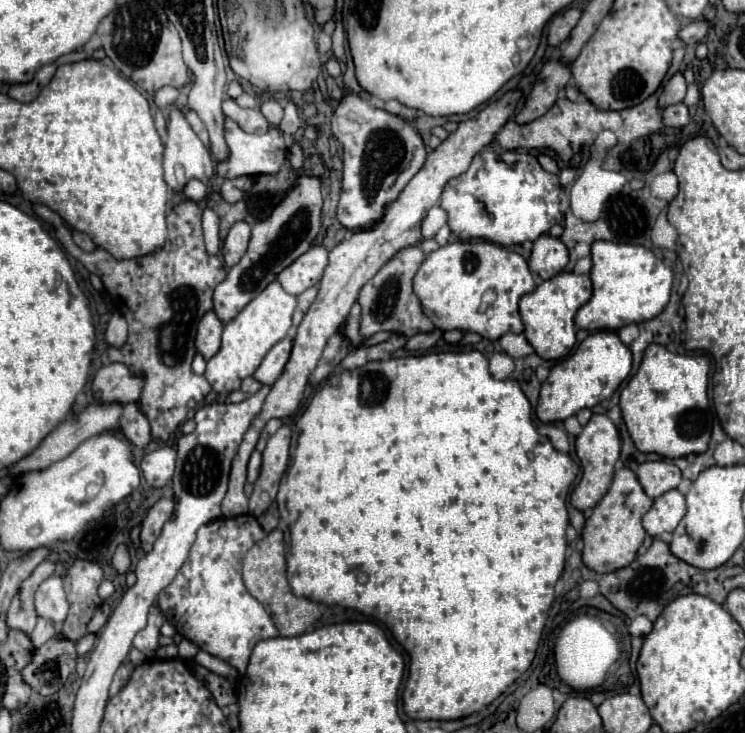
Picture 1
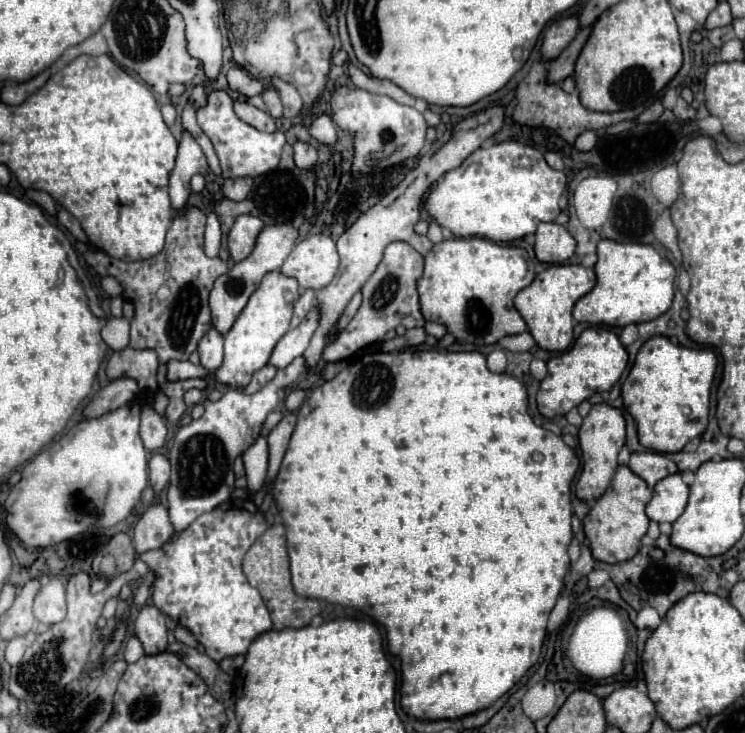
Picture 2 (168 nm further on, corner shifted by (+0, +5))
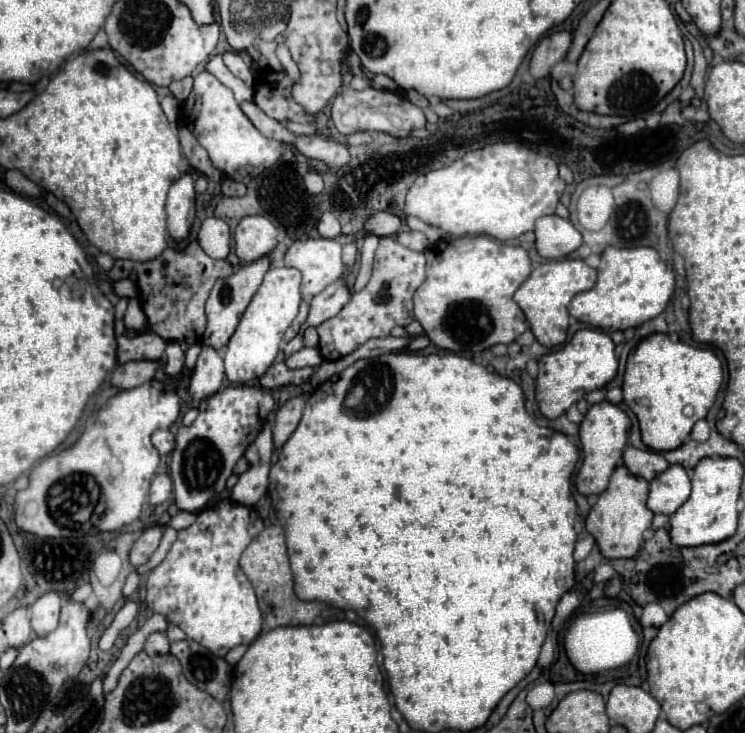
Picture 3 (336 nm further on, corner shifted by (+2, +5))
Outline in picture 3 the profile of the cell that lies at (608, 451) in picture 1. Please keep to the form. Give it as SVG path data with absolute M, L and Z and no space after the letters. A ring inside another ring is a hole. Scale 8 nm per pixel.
M602 401L588 409L584 421L580 423L580 443L582 443L584 461L576 475L578 493L588 497L588 495L600 495L606 489L614 467L622 459L622 451L628 441L628 431L630 431L630 417L618 405L612 405L610 401Z

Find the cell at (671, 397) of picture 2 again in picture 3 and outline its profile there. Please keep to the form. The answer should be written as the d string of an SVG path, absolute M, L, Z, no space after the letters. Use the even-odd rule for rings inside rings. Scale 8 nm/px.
M664 333L648 335L628 357L624 403L636 413L642 441L654 451L678 449L698 419L704 419L722 385L720 359L710 349L674 343Z

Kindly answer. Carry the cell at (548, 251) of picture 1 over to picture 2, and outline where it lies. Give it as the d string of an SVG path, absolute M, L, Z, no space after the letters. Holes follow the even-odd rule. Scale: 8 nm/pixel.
M540 223L536 229L534 251L542 263L564 263L574 255L576 241L566 227L558 223Z

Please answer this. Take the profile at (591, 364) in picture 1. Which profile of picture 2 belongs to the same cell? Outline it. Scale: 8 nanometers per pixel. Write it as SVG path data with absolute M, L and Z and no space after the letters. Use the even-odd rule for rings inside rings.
M588 327L568 351L560 353L558 357L552 357L546 365L548 375L540 383L538 411L544 417L554 419L558 415L566 415L570 409L578 407L584 399L592 397L594 393L608 391L622 377L628 365L628 353L612 330Z

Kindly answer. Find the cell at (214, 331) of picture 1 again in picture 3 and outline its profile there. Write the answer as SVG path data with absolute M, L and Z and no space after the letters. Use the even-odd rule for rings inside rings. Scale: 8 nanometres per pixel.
M202 345L202 353L190 377L190 389L188 389L190 397L194 401L206 399L220 389L222 381L224 381L224 361L220 353L210 345Z

